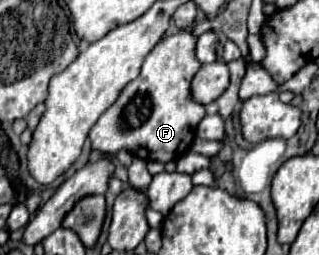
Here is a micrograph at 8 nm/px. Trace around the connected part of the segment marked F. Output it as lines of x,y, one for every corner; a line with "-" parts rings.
190,31
164,37
144,59
138,79
130,81
122,95
110,105
90,131
92,149
106,157
126,149
144,161
176,161
188,149
196,135
196,127
206,115
206,107
196,103
190,93
190,81
200,69
194,55
196,37

